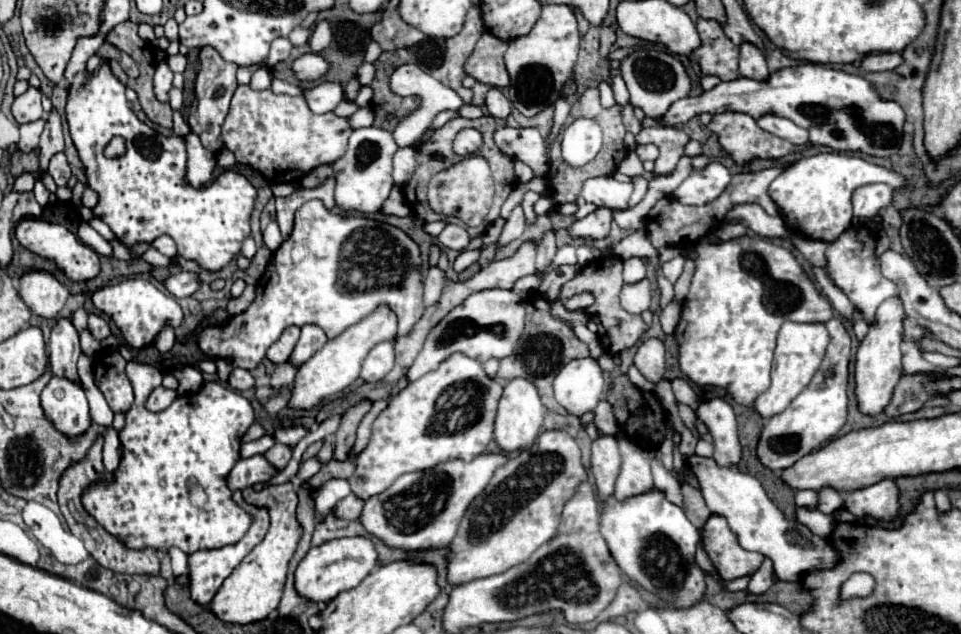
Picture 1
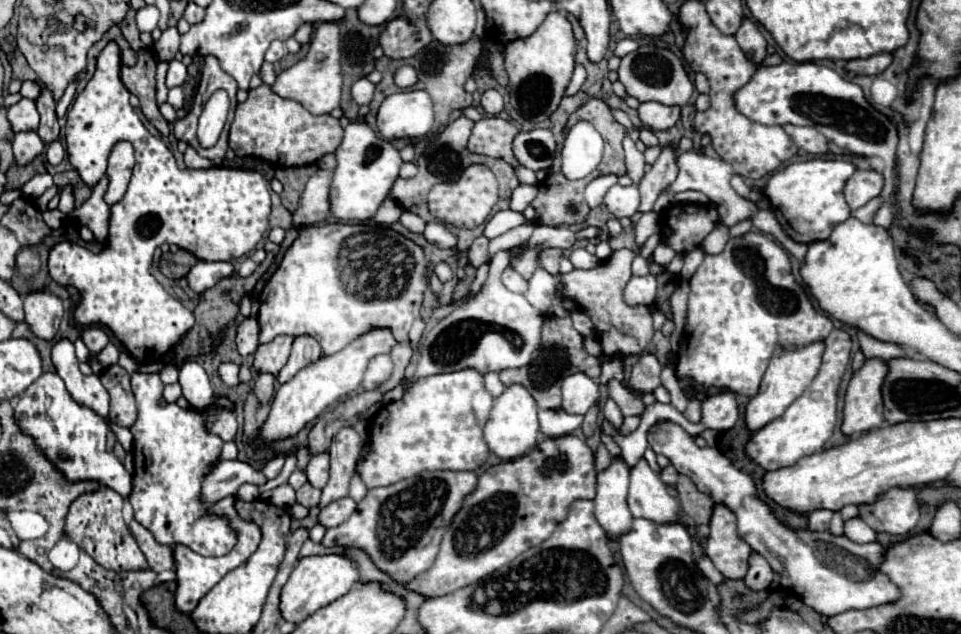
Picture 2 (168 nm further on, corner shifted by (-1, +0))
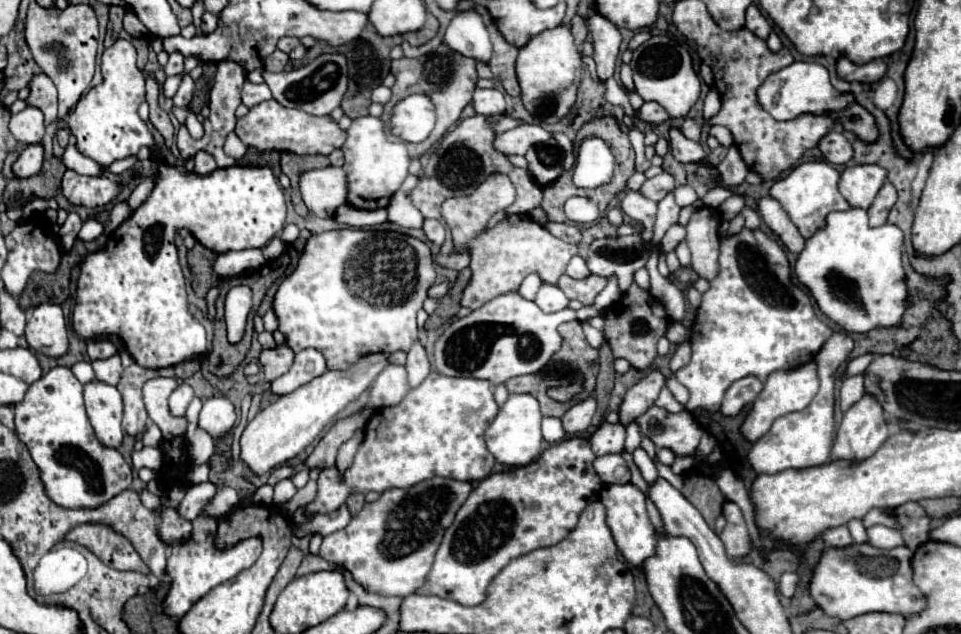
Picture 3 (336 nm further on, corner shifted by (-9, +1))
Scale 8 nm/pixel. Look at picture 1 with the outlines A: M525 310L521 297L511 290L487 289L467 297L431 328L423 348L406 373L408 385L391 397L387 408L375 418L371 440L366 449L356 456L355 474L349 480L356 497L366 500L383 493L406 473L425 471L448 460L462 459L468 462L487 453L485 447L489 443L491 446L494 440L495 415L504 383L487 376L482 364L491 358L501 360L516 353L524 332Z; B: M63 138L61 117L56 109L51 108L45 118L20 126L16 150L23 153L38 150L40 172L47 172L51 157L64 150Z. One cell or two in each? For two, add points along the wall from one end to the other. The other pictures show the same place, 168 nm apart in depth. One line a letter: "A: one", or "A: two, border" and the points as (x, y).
A: two, border (482, 363), (462, 352), (454, 352), (437, 367), (408, 384)
B: two, border (44, 118), (45, 125), (37, 143), (38, 149)

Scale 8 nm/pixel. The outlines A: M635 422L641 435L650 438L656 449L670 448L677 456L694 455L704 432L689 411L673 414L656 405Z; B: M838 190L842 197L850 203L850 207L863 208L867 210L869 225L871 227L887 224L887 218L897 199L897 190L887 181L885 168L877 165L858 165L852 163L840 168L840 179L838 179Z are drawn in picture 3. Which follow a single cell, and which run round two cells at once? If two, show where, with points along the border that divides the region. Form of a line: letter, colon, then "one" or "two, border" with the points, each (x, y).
A: one
B: two, border (887, 181), (879, 188), (867, 209)

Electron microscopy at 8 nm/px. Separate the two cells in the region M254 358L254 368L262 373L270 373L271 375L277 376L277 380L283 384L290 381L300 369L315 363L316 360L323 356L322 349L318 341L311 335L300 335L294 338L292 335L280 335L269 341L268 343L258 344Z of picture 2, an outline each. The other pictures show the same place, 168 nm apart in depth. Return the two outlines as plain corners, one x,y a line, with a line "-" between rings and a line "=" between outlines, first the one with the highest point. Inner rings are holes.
306,334
296,337
293,341
289,359
278,373
277,380
281,384
287,383
300,369
310,365
310,363
315,363
320,356
323,356
322,349
314,337
=
280,335
268,343
258,344
254,358
254,368
262,373
277,376
286,365
294,341
292,335

